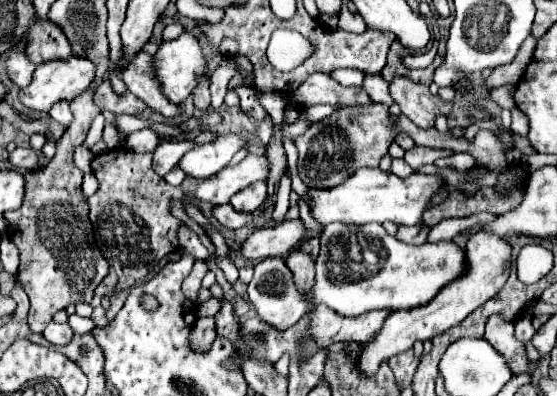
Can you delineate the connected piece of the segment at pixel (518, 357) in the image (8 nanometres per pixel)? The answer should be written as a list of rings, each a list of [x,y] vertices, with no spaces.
[[[500,313],[490,315],[486,321],[484,339],[506,359],[506,363],[514,375],[528,371],[530,361],[526,357],[524,345],[514,337],[514,323],[506,321]]]

